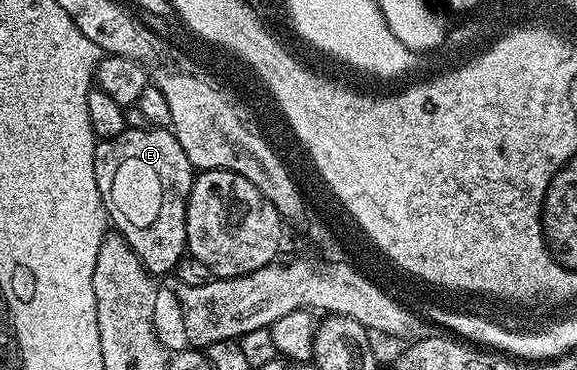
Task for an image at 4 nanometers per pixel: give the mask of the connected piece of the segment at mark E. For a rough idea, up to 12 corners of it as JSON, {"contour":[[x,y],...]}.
{"contour":[[172,130],[95,146],[116,234],[150,275],[187,255],[195,169]]}

